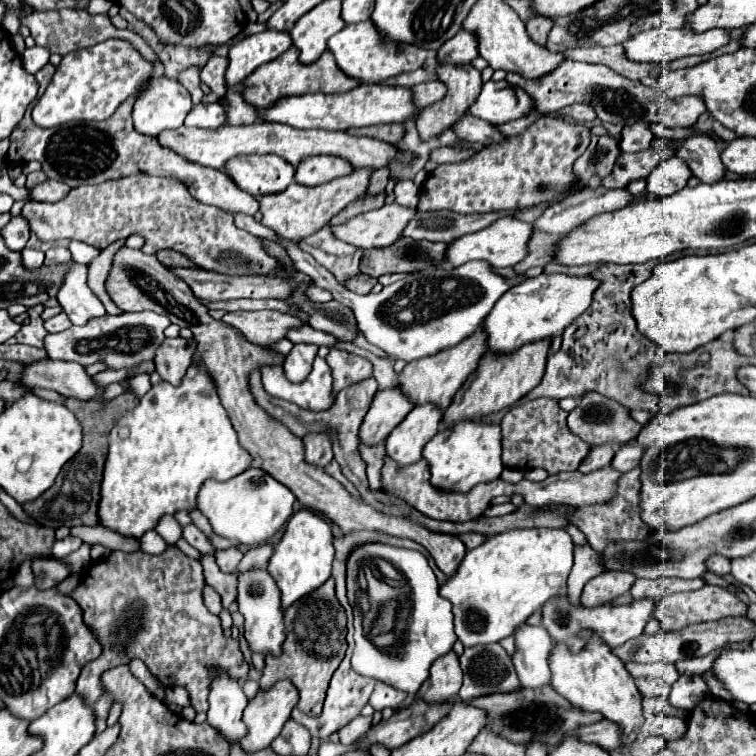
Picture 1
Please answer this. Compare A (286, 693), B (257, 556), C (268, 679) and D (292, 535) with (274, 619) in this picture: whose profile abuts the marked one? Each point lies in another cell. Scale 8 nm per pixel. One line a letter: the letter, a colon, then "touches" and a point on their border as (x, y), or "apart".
A: apart
B: touches (251, 570)
C: touches (284, 638)
D: touches (277, 588)

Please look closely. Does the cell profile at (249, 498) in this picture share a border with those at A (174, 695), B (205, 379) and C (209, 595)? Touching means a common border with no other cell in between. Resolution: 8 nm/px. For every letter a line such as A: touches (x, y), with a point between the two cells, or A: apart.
A: apart
B: touches (217, 480)
C: apart

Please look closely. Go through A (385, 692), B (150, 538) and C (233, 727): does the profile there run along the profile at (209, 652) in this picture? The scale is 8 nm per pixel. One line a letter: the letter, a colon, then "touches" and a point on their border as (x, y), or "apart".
A: apart
B: touches (154, 554)
C: touches (211, 678)

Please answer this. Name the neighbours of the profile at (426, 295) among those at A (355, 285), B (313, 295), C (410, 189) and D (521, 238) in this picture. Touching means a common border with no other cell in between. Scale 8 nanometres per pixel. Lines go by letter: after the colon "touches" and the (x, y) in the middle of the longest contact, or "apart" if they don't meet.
A: touches (355, 292)
B: touches (325, 289)
C: apart
D: touches (473, 260)

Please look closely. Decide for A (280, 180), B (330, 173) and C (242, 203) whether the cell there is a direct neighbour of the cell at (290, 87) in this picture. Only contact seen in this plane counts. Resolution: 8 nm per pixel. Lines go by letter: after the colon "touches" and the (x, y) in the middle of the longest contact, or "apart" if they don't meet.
A: apart
B: apart
C: apart

